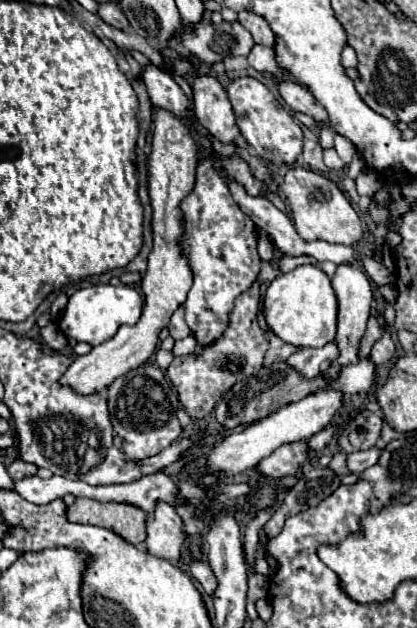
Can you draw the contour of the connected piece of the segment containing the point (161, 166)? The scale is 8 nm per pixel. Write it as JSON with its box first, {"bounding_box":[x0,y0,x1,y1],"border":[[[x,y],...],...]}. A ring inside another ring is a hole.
{"bounding_box":[60,109,196,395],"border":[[[158,109],[154,121],[154,141],[150,155],[150,199],[152,199],[152,229],[154,229],[154,249],[148,257],[148,269],[142,279],[144,291],[144,309],[140,321],[136,325],[124,325],[118,333],[106,343],[94,347],[90,353],[76,357],[60,383],[70,385],[80,395],[104,393],[114,379],[126,375],[134,367],[144,365],[158,345],[158,333],[168,325],[172,313],[186,301],[186,295],[192,287],[192,271],[186,263],[186,255],[182,255],[182,247],[178,247],[178,239],[182,239],[182,209],[180,203],[194,189],[194,167],[196,163],[196,145],[188,127],[178,121],[170,111]]]}

